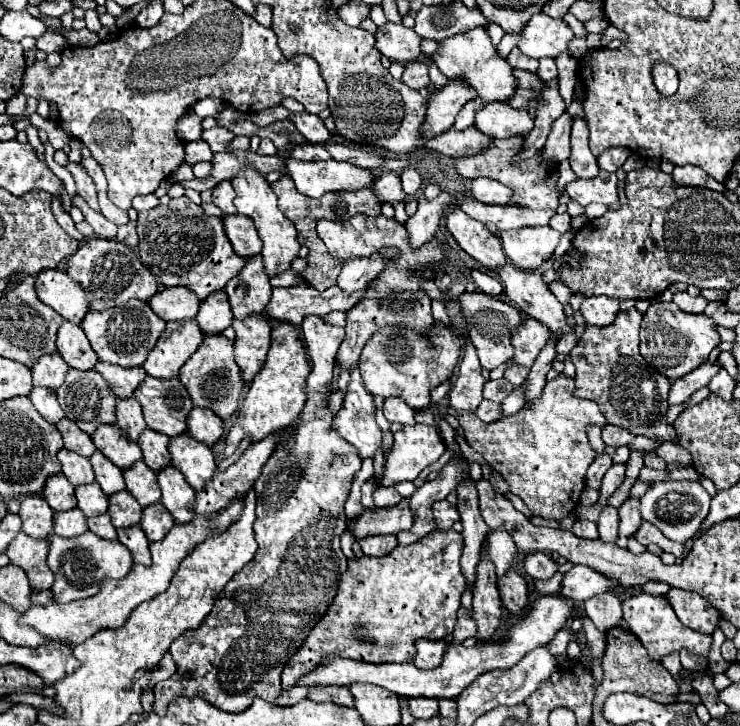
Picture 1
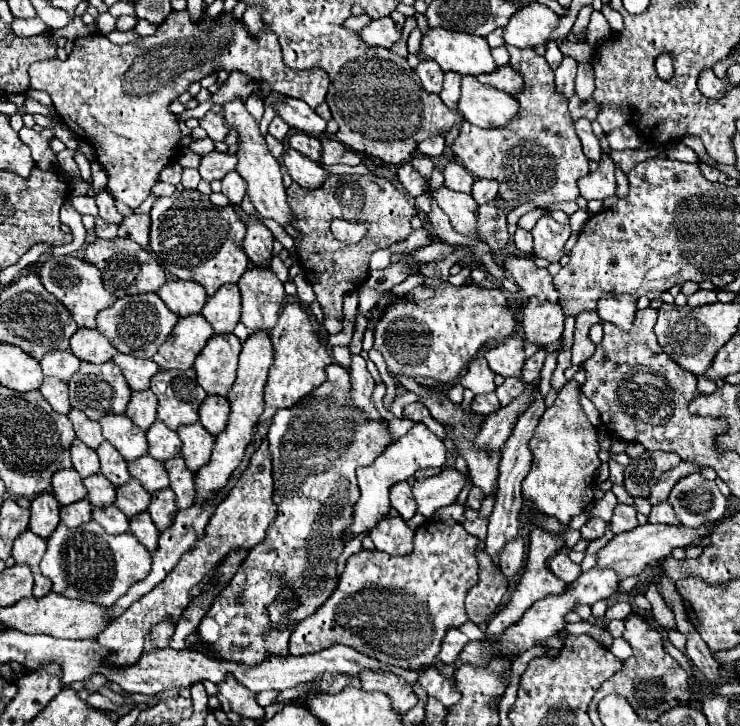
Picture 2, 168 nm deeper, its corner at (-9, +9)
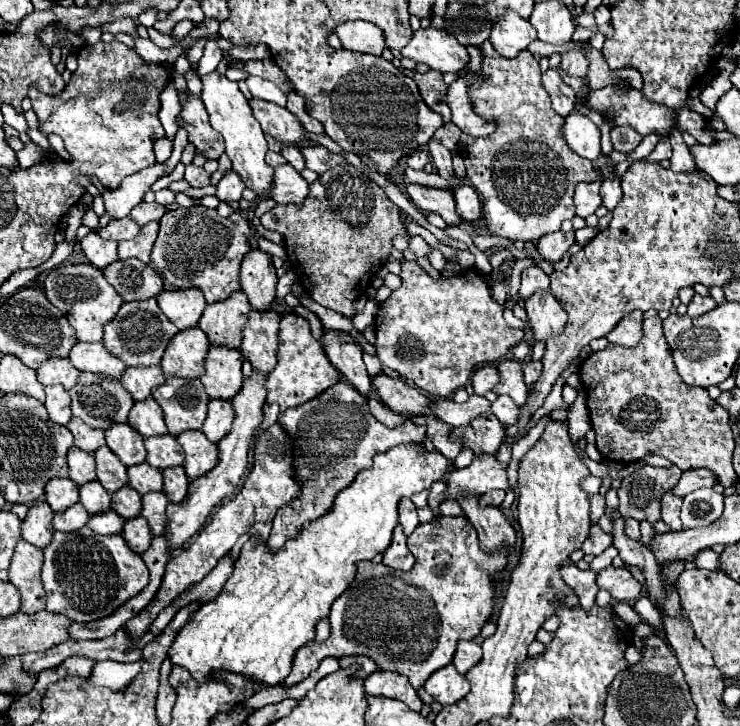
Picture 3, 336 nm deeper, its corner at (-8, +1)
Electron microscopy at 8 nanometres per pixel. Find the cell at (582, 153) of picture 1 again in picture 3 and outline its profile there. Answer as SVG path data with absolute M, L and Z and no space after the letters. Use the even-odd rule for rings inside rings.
M571 112L565 118L563 134L569 148L573 148L573 152L577 152L579 156L591 162L601 156L601 132L585 114Z

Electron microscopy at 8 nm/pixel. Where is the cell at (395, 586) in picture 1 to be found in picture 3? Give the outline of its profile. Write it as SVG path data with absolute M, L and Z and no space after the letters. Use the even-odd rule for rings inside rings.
M437 516L427 524L419 524L415 532L407 538L411 554L415 554L417 562L409 572L387 568L385 564L359 562L357 576L351 586L331 604L329 622L331 636L325 642L309 642L295 652L291 674L287 676L287 684L297 684L313 672L319 662L327 656L353 656L363 654L371 658L379 670L397 672L409 678L413 688L421 688L425 680L439 668L451 664L451 656L455 654L457 640L471 640L481 632L481 626L493 614L493 586L491 574L505 570L505 556L487 556L479 548L479 540L475 536L473 524L465 516L447 518Z

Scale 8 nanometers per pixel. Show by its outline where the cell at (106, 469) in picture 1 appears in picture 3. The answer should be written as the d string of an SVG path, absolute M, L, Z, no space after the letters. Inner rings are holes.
M107 446L95 450L95 462L97 462L97 480L103 484L107 492L117 492L119 488L127 486L127 468Z

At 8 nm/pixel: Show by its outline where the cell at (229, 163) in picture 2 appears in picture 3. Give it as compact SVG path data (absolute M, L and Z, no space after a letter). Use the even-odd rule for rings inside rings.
M193 162L185 166L185 180L193 186L193 188L201 188L207 186L211 182L211 174L203 168L203 166L195 166Z

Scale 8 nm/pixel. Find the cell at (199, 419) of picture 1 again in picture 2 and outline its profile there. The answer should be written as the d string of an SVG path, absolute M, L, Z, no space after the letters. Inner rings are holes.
M208 396L202 404L200 404L200 422L202 426L210 432L210 434L218 434L226 428L228 422L228 414L230 414L230 404L224 396Z

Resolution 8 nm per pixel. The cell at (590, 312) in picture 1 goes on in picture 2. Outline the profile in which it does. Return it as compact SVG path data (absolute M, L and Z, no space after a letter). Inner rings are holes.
M610 296L598 302L598 314L604 322L618 326L628 332L632 328L632 320L636 314L636 298L632 296Z

